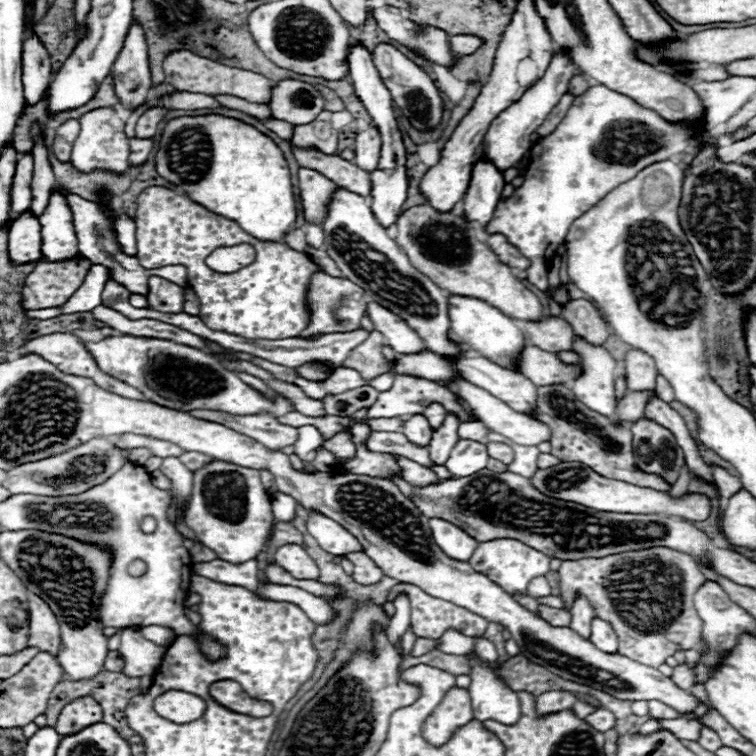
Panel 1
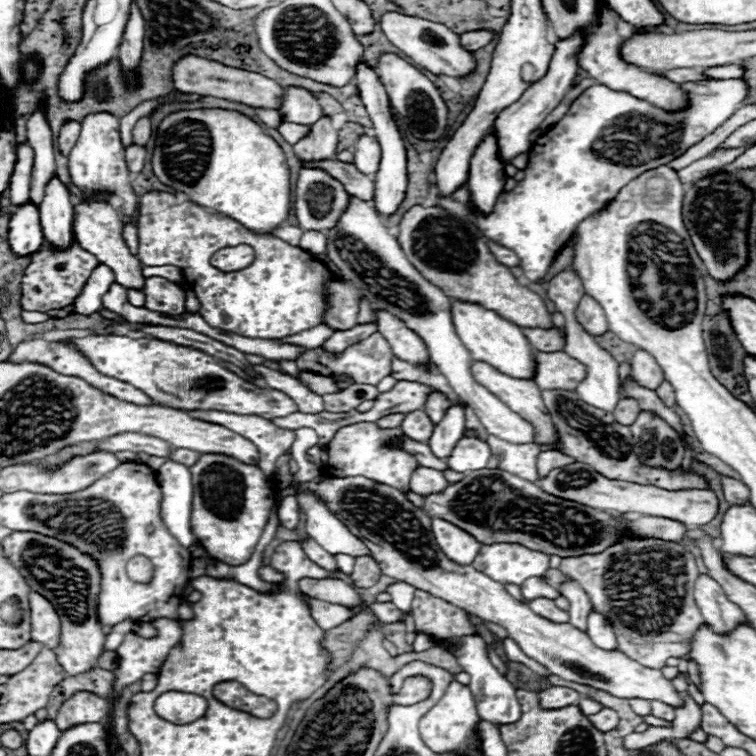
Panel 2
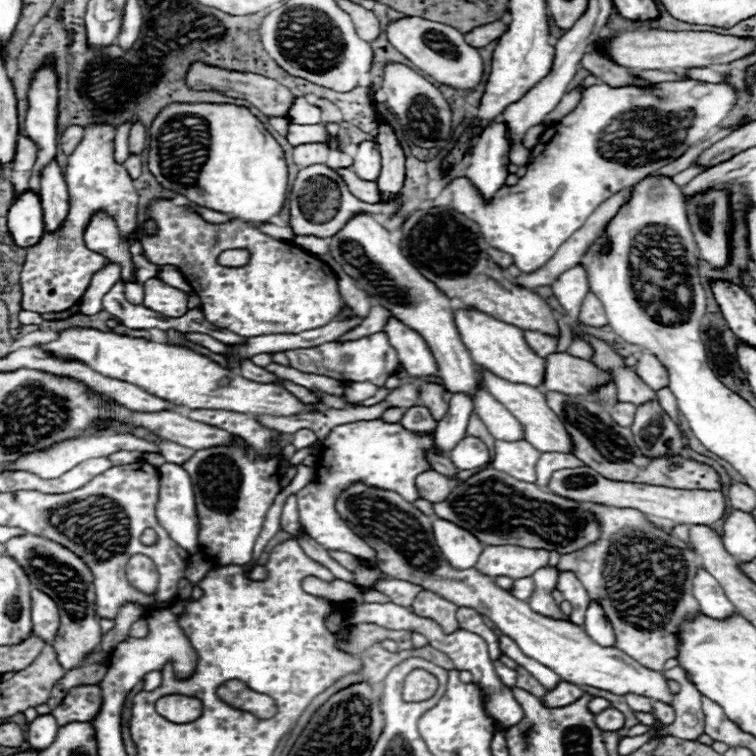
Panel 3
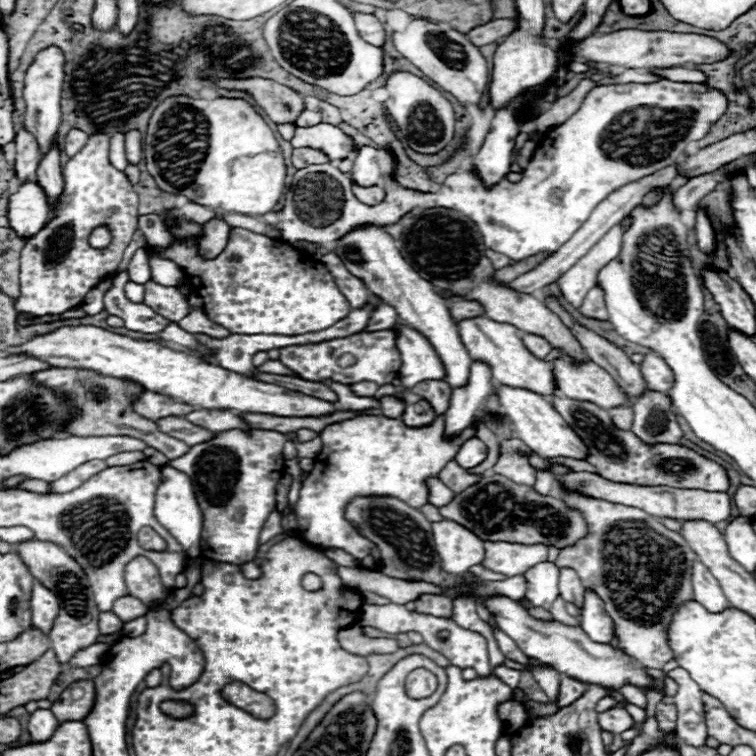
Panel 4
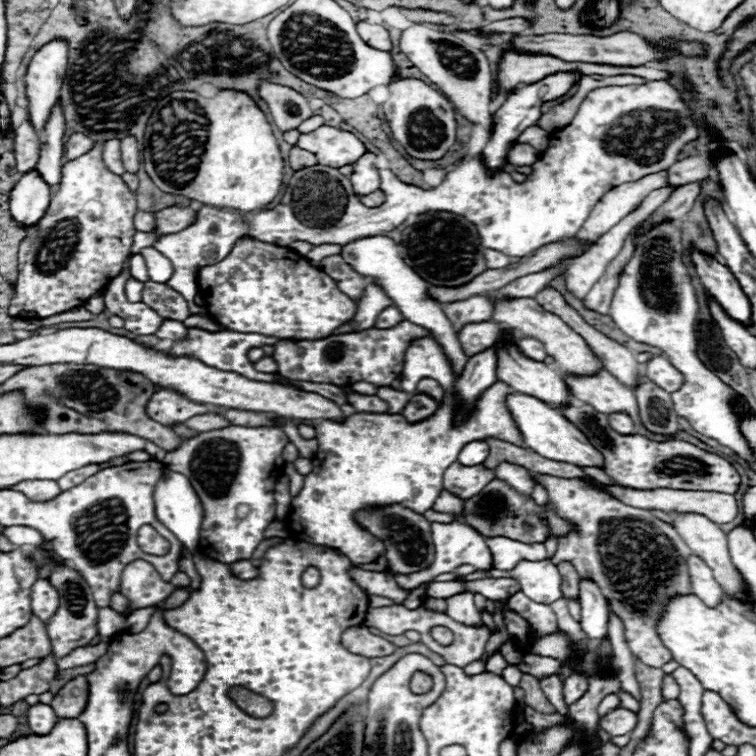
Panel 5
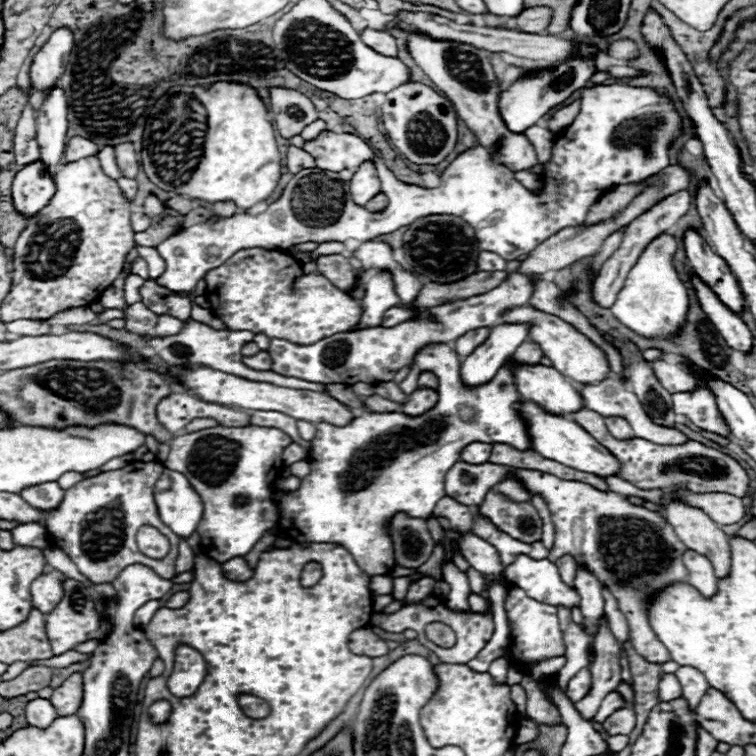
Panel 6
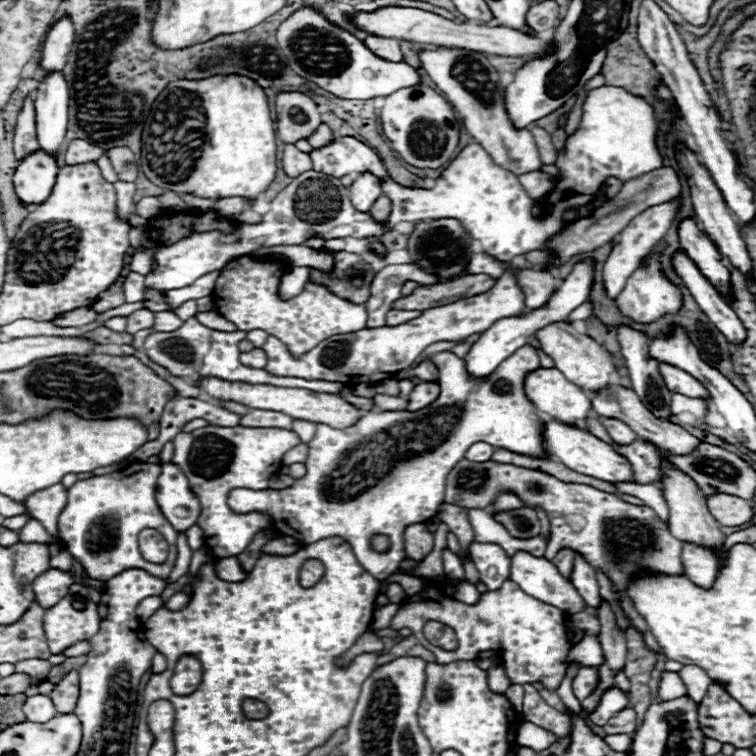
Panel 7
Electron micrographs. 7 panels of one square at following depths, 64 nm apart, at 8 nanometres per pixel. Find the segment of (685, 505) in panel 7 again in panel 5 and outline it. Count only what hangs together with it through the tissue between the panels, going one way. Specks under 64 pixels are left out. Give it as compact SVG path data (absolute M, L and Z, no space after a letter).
M674 512L674 528L680 538L688 544L688 548L700 556L714 572L716 580L722 584L724 592L736 596L742 592L742 578L736 572L730 552L726 534L720 530L718 524L712 524L706 516L700 514L678 514Z

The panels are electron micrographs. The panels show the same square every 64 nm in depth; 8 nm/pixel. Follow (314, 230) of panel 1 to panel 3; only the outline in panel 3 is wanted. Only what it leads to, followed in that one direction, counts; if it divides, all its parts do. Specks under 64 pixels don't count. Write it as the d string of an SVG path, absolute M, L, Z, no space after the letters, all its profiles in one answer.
M297 236L293 242L296 246L314 254L314 256L322 256L322 254L328 252L326 242L322 238L315 236Z

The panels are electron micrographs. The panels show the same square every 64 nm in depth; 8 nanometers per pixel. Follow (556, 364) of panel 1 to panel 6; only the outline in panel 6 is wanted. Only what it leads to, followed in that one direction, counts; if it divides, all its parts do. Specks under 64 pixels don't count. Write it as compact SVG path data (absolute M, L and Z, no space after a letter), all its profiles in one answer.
M606 378L604 382L600 384L592 384L592 386L582 386L580 388L580 394L584 396L584 402L586 402L586 408L598 412L600 416L620 416L620 418L626 418L628 424L632 426L632 430L636 432L638 438L644 438L644 440L650 440L654 444L666 444L666 446L678 446L678 444L686 444L690 438L686 434L682 434L680 430L676 428L666 428L666 426L658 426L652 422L652 418L644 412L640 400L636 398L636 394L630 390L628 384L620 382L620 380L612 380L612 378Z

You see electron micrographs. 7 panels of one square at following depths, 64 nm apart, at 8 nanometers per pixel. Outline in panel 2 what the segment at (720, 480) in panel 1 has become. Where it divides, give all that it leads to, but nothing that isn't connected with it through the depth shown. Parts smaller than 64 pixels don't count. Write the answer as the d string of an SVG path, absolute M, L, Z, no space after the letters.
M722 476L722 490L724 490L724 498L730 504L750 502L750 490L740 480L732 480L728 476Z

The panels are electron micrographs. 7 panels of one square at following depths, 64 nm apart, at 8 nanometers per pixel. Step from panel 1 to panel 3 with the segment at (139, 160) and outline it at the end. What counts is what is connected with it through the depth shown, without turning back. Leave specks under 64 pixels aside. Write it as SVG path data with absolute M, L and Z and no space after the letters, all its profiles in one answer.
M128 156L128 160L124 162L124 166L126 166L126 170L128 170L128 174L130 174L132 180L136 180L140 176L140 172L142 172L142 160L138 156Z

